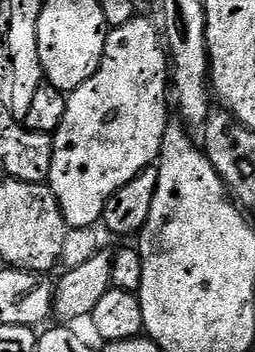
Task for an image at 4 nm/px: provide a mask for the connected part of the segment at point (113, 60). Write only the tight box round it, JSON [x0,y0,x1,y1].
[48,17,171,231]

